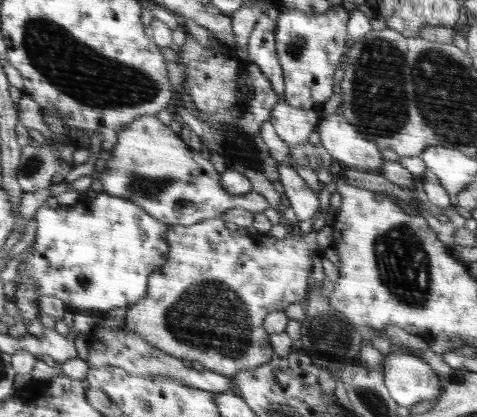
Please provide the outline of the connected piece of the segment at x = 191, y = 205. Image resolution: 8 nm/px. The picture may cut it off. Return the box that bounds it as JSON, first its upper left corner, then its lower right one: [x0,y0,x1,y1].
[98,116,270,226]

